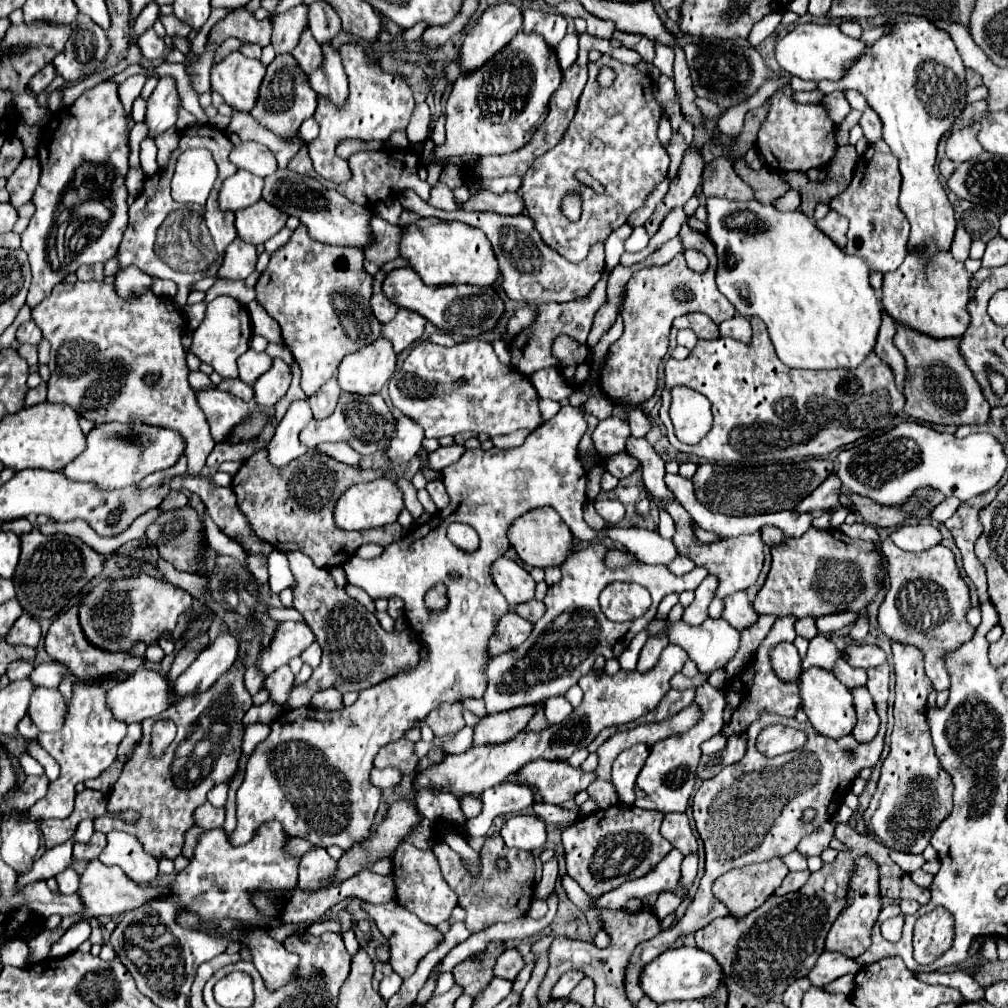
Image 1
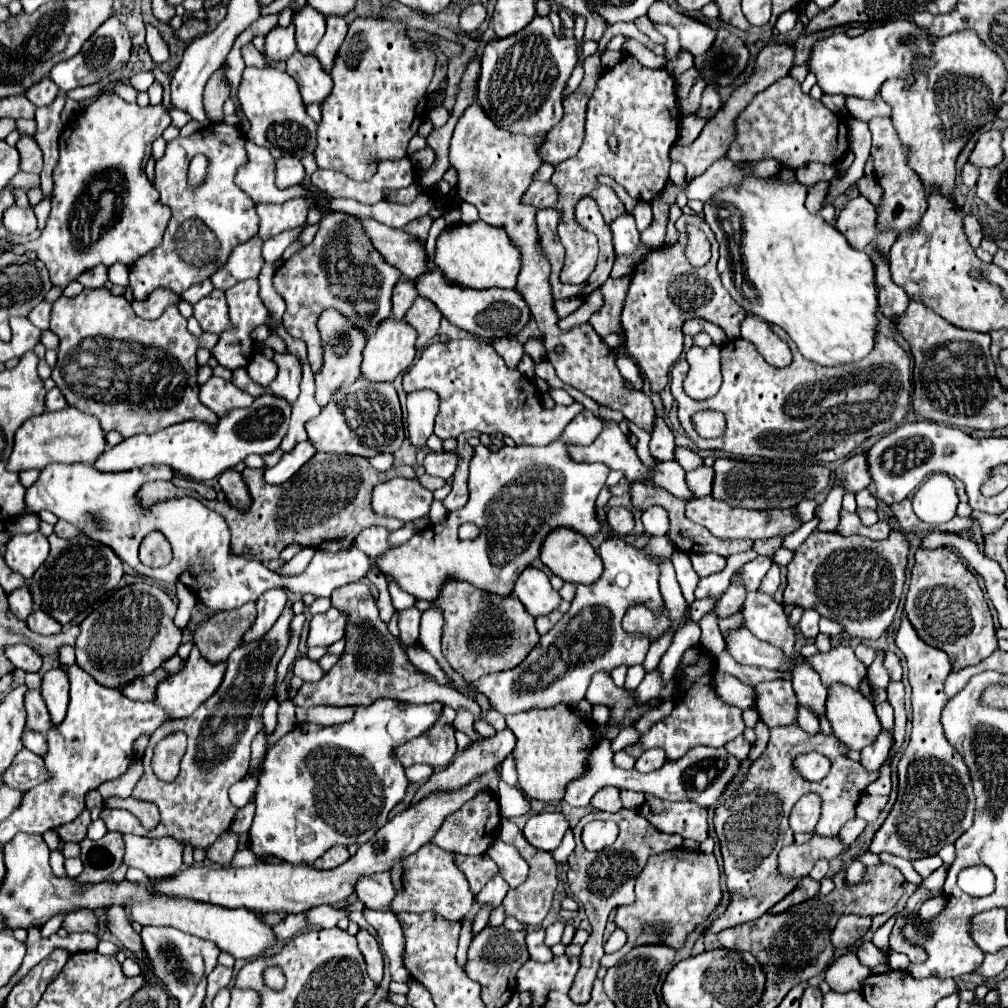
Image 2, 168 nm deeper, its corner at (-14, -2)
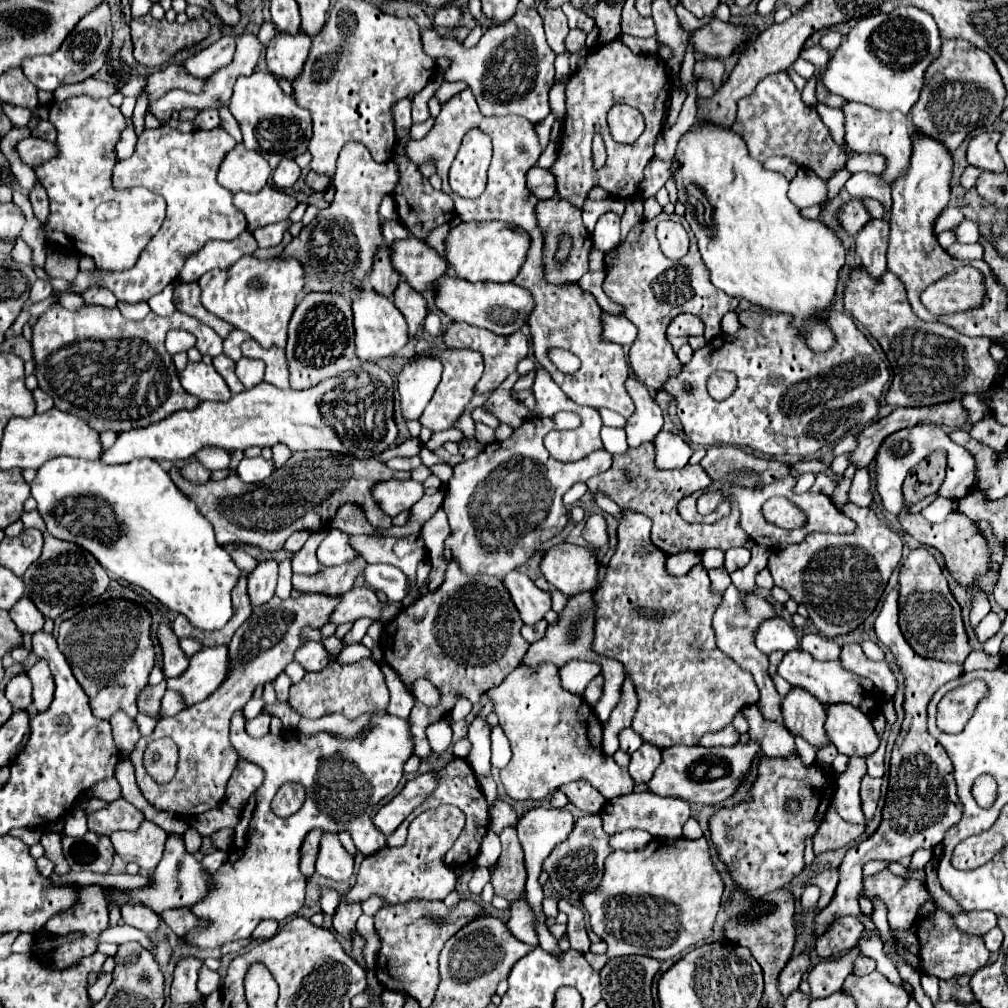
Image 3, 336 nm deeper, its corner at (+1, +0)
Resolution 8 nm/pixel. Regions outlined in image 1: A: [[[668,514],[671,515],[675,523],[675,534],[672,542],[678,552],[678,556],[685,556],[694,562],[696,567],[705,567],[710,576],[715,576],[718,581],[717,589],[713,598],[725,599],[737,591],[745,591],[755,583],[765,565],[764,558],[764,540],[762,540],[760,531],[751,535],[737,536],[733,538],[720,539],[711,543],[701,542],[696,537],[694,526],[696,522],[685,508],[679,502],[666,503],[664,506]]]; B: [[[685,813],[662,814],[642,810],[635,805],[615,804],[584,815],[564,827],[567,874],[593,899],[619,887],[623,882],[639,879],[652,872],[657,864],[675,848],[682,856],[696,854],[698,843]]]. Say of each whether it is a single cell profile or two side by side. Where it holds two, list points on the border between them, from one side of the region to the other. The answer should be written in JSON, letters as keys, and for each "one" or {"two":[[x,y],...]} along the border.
{"A":"one","B":{"two":[[664,815],[659,832],[673,847]]}}

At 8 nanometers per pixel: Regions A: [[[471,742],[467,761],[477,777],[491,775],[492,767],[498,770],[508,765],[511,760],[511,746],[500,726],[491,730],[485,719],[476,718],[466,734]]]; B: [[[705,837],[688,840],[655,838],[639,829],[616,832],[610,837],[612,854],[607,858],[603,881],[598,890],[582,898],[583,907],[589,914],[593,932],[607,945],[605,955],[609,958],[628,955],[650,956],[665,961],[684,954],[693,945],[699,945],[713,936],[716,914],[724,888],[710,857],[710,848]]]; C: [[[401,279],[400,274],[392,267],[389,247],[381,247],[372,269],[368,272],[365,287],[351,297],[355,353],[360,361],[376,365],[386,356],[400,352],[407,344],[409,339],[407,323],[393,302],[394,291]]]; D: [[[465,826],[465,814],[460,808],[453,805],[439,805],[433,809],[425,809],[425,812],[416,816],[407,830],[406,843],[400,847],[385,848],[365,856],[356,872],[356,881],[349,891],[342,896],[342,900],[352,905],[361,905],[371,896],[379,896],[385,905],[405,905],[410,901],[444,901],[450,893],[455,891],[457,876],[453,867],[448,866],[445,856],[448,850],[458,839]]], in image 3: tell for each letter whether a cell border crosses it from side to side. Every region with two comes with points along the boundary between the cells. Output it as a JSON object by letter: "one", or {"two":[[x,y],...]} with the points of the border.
{"A":{"two":[[491,730],[490,764],[492,766]]},"B":{"two":[[654,838],[640,849],[632,851],[615,849],[613,851]]},"C":{"two":[[366,285],[369,285],[377,293],[392,299]]},"D":"one"}

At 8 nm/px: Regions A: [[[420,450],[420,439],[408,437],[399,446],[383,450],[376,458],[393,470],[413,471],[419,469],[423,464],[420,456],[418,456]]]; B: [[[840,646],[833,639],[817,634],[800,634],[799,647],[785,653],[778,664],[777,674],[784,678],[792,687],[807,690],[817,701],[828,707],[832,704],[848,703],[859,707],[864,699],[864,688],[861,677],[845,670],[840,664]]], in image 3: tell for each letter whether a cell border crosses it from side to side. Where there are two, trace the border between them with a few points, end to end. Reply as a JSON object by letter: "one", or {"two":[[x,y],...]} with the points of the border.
{"A":{"two":[[417,455],[395,456],[385,463]]},"B":{"two":[[799,647],[818,659],[838,659]]}}

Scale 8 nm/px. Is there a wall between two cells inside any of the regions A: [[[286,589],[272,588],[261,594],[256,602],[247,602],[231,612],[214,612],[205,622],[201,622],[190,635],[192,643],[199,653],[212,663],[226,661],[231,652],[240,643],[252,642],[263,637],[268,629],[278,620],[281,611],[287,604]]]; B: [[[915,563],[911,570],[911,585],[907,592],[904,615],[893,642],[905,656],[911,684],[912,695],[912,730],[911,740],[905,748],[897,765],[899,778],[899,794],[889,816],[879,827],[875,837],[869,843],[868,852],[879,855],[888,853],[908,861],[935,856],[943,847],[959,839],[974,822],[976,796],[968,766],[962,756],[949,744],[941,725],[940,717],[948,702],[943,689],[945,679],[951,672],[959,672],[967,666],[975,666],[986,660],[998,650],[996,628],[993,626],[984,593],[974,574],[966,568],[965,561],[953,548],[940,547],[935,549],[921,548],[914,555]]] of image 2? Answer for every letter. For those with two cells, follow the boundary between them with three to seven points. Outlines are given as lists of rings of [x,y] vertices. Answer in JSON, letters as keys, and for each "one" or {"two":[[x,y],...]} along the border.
{"A":{"two":[[256,602],[254,621],[243,634],[242,642]]},"B":{"two":[[904,615],[924,641],[942,649],[946,653],[952,671]]}}

